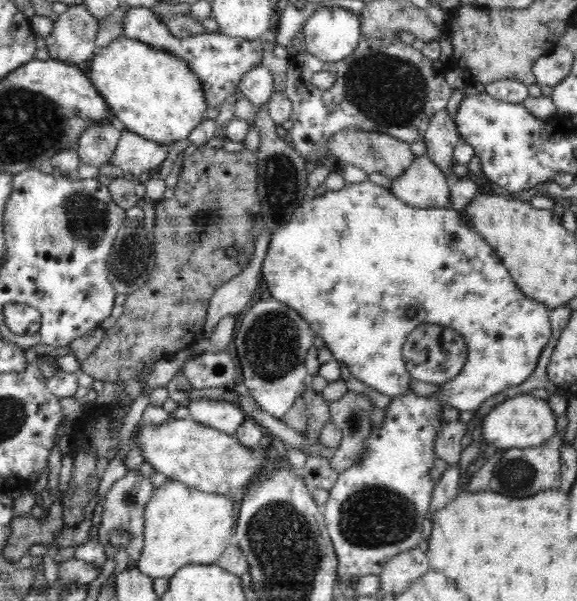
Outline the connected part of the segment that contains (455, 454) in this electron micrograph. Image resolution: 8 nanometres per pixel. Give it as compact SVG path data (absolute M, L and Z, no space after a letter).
M460 419L455 422L442 423L442 429L438 431L438 437L434 441L434 452L437 457L444 459L452 467L459 465L463 450L460 441L466 433L468 433L467 423Z

